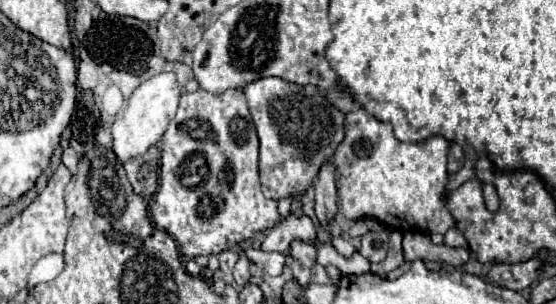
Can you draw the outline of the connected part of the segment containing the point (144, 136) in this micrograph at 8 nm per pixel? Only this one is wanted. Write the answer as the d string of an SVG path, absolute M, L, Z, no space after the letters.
M161 72L149 80L145 80L129 98L127 110L121 118L113 124L113 150L121 162L127 162L127 158L141 156L149 150L149 146L157 144L167 130L167 124L175 118L177 106L179 106L181 86L177 82L175 72Z

